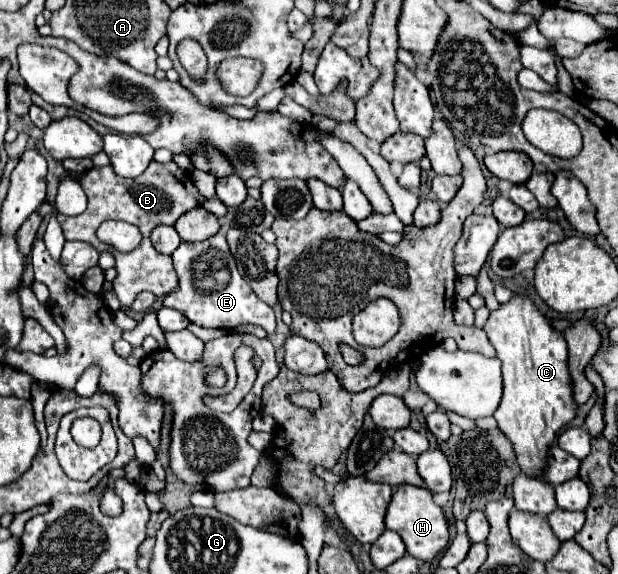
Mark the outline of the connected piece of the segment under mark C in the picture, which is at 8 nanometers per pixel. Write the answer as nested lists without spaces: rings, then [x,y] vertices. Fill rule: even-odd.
[[[516,294],[498,310],[492,310],[484,324],[484,332],[504,372],[504,396],[494,418],[498,428],[512,442],[522,474],[542,480],[550,446],[578,410],[572,398],[566,340],[562,332],[552,328],[550,320],[534,306],[528,294]]]

